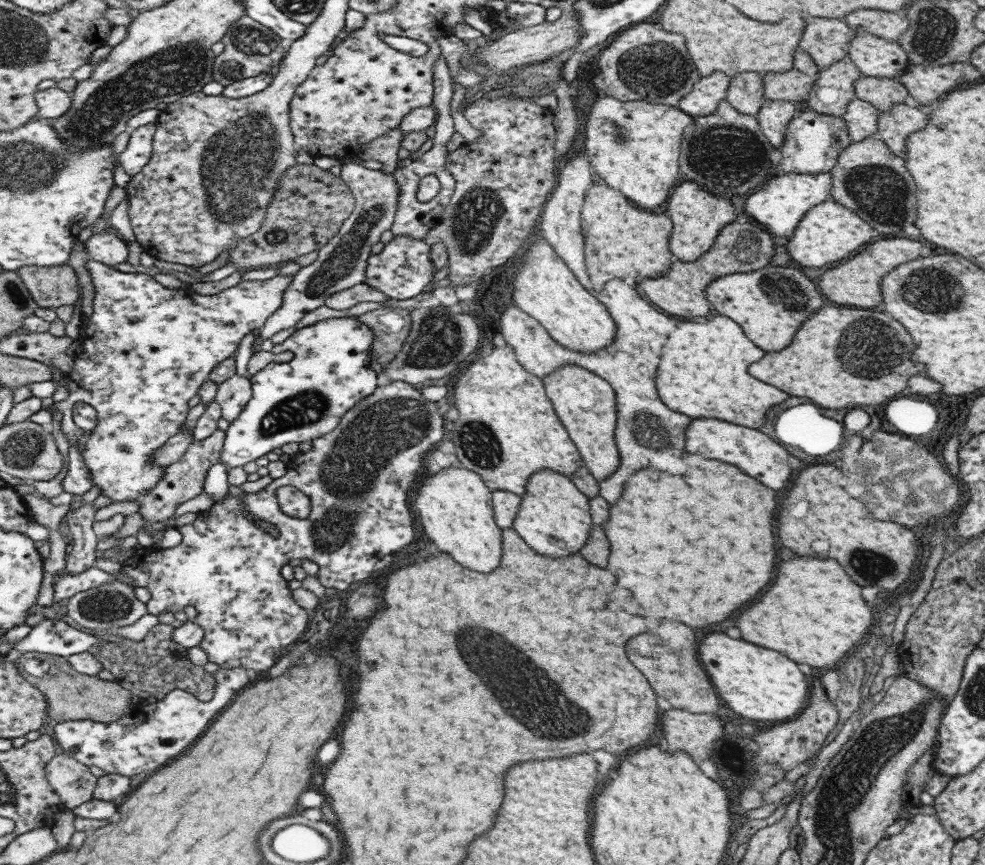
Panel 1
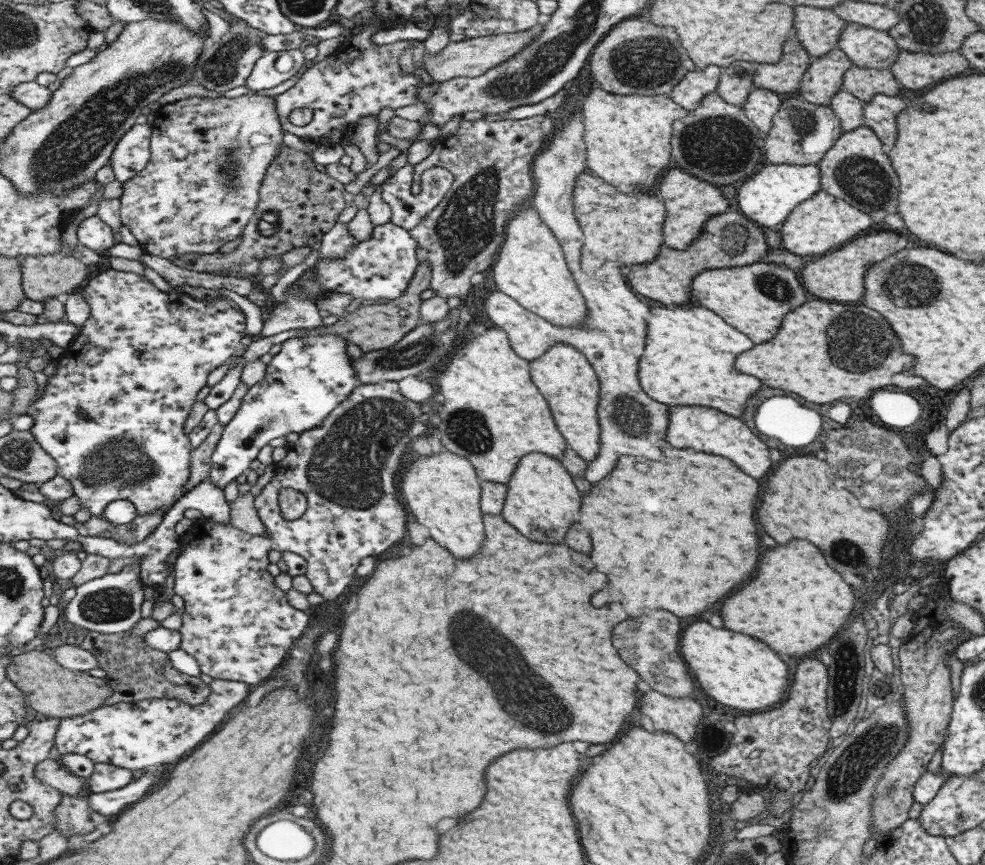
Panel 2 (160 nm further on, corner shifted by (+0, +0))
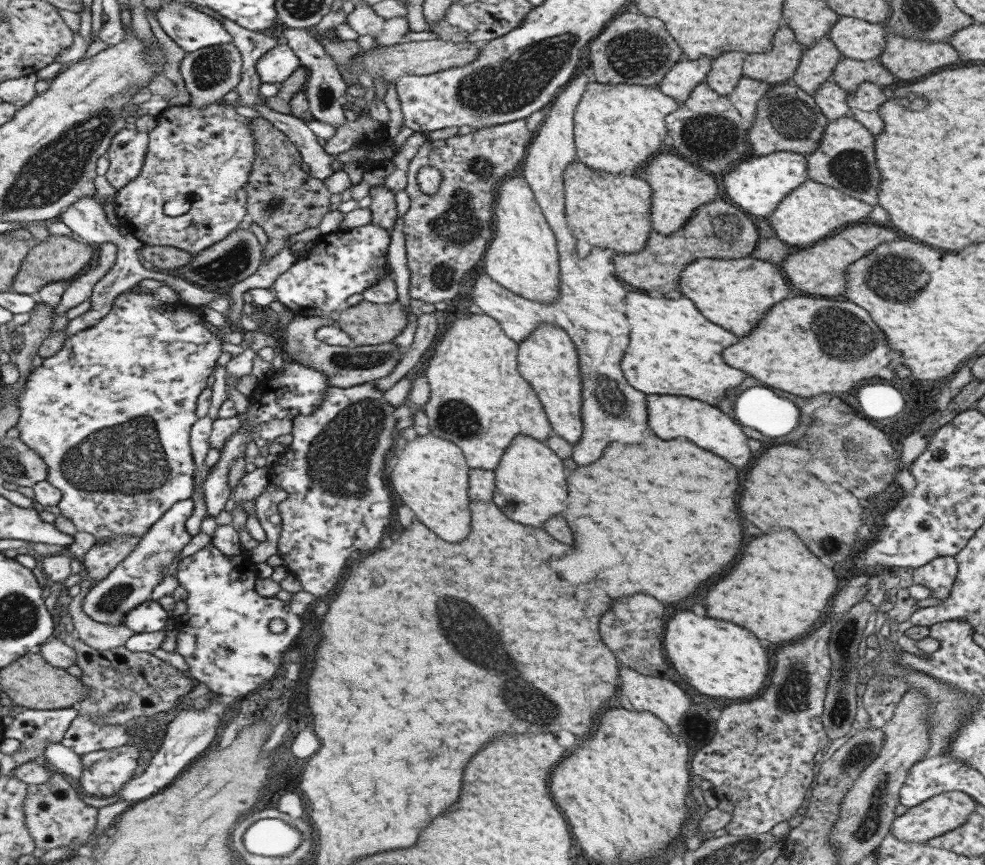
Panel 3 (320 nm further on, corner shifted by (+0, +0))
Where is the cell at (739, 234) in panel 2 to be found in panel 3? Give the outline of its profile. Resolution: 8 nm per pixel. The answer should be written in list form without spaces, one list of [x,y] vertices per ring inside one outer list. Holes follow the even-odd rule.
[[[718,197],[693,210],[688,220],[680,226],[677,232],[671,235],[662,235],[651,230],[643,249],[637,254],[615,254],[613,264],[615,264],[616,277],[622,279],[627,285],[631,285],[645,294],[663,296],[677,289],[681,270],[684,270],[685,266],[695,262],[695,260],[699,260],[699,258],[737,260],[737,258],[749,257],[759,240],[756,226],[753,226],[752,219],[748,217],[748,214],[724,197],[723,200]]]

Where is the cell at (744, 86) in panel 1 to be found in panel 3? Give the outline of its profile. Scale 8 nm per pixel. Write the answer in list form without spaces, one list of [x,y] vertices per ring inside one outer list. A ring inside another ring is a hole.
[[[725,51],[711,61],[709,72],[704,82],[711,90],[726,97],[735,88],[742,77],[741,65],[745,53],[741,51]]]

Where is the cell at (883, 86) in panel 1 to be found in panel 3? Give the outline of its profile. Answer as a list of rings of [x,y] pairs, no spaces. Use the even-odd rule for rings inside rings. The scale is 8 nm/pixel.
[[[842,57],[832,68],[830,80],[849,92],[860,82],[872,82],[882,88],[897,79],[880,64],[878,59],[858,61]]]

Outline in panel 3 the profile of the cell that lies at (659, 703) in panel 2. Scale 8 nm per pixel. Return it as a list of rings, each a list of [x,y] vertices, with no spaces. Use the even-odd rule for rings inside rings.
[[[621,666],[619,668],[619,690],[623,696],[627,696],[627,700],[631,702],[633,710],[647,711],[653,713],[661,722],[668,727],[675,726],[689,710],[689,698],[683,694],[681,688],[665,677],[657,677],[655,675],[639,674],[629,667]]]

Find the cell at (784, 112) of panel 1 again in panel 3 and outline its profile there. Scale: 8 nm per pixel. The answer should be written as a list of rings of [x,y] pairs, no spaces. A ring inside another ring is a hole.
[[[742,76],[726,97],[741,118],[751,124],[755,115],[756,102],[764,96],[769,87],[767,83]]]

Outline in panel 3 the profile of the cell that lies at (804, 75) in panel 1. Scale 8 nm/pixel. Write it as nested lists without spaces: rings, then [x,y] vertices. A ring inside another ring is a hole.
[[[782,23],[772,36],[771,50],[745,54],[741,74],[768,85],[789,82],[798,65],[802,49],[802,44],[795,40],[792,30]]]

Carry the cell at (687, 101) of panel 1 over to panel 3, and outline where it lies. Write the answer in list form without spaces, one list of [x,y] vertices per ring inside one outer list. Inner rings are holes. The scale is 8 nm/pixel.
[[[705,55],[695,60],[679,59],[655,87],[678,103],[682,103],[695,86],[704,82],[711,61],[712,59]]]

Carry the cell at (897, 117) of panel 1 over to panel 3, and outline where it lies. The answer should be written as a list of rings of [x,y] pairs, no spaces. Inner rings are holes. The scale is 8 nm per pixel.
[[[860,82],[846,94],[849,116],[860,122],[873,135],[883,130],[883,122],[877,114],[878,106],[885,100],[886,96],[882,93],[881,87],[872,82]]]

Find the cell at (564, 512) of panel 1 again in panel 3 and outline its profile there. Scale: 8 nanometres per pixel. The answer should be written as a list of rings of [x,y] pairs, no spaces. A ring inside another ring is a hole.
[[[517,435],[505,448],[497,463],[494,476],[494,489],[490,500],[507,518],[535,529],[542,528],[553,514],[559,514],[563,498],[567,498],[565,474],[561,460],[545,444],[525,435]]]

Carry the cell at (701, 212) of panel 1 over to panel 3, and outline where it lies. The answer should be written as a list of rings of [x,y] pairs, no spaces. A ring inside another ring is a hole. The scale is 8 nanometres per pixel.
[[[667,146],[648,160],[648,165],[643,168],[643,176],[651,189],[650,225],[653,231],[662,235],[671,235],[677,232],[698,206],[718,197],[723,198],[722,194],[717,192],[717,184],[712,175],[707,174],[702,168],[686,161],[681,156],[677,156]]]

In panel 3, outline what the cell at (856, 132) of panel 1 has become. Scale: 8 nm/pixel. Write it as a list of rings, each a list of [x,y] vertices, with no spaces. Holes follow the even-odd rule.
[[[832,80],[823,81],[821,86],[812,94],[815,104],[828,121],[839,117],[849,117],[846,103],[847,91],[837,86]]]

